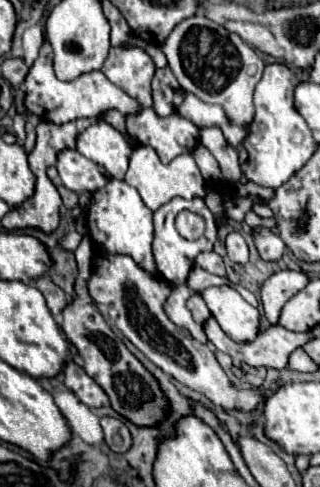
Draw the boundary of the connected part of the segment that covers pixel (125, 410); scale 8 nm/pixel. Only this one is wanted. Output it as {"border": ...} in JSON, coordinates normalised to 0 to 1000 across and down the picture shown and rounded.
{"border":[[[278,480],[259,485],[247,509],[234,513],[234,530],[247,542],[247,567],[234,579],[241,604],[234,604],[228,620],[197,637],[191,678],[209,690],[216,706],[253,731],[266,764],[334,805],[353,842],[366,842],[372,854],[409,862],[428,875],[484,875],[522,850],[522,821],[516,821],[491,780],[391,715],[384,698],[353,686],[353,678],[341,674],[341,665],[328,661],[316,641],[297,632],[284,608],[272,604],[272,571],[284,563],[284,538],[291,538],[291,497],[284,497]]]}

